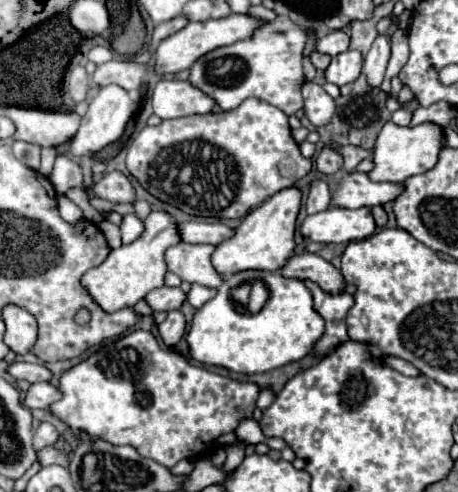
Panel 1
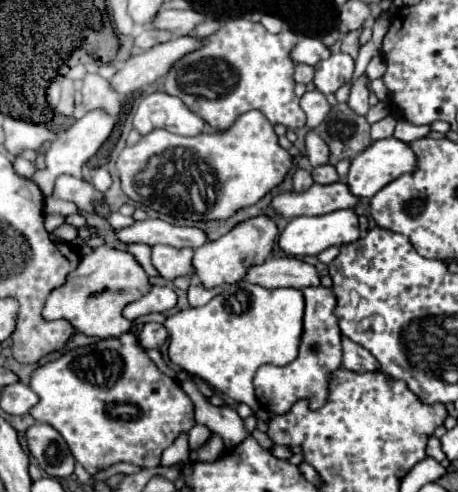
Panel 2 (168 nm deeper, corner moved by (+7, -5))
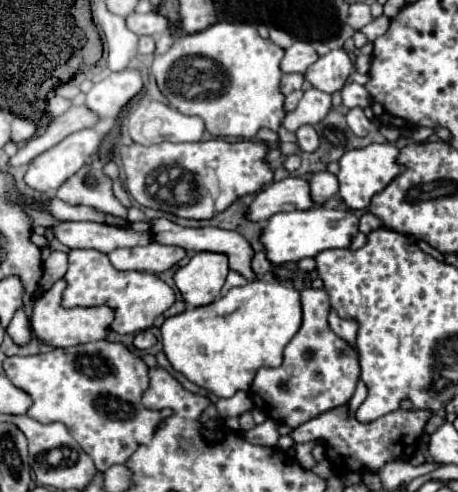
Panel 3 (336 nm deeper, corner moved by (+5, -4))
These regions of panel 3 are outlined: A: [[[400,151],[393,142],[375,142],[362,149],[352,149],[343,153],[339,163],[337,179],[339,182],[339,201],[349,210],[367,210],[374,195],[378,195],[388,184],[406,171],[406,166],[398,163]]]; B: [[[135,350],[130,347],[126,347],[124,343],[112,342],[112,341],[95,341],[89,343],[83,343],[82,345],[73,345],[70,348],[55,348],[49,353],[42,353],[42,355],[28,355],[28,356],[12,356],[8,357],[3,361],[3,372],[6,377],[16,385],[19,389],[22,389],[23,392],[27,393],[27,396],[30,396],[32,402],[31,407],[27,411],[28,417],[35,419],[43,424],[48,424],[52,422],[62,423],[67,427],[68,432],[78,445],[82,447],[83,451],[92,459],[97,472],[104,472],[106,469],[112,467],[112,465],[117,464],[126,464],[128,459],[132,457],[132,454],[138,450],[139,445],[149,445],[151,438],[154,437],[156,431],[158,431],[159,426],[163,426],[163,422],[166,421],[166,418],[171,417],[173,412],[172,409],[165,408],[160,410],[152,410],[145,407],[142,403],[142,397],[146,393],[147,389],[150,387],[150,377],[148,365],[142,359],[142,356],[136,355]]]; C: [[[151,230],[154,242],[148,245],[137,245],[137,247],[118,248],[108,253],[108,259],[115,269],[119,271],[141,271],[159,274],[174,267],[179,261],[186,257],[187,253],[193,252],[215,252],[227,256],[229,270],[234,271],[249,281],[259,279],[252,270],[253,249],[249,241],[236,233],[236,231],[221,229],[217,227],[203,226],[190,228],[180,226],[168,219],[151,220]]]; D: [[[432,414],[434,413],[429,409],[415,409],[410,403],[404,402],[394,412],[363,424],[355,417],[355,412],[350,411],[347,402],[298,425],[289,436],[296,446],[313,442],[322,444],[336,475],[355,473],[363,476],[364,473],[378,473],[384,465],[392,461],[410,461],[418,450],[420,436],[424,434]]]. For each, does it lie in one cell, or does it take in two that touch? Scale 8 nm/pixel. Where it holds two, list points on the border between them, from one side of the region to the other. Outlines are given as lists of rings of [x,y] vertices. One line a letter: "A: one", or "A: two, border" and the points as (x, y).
A: one
B: one
C: two, border (154, 242), (173, 244), (188, 252)
D: one

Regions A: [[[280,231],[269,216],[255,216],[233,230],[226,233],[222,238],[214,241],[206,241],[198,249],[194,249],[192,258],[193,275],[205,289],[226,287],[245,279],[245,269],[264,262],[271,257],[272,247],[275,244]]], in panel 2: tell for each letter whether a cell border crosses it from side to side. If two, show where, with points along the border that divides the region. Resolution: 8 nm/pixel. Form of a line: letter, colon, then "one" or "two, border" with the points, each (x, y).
A: one

